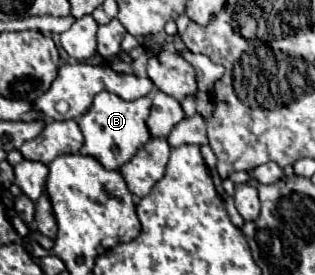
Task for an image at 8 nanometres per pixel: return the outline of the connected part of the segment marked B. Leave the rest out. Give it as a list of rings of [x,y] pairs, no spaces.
[[[102,91],[94,97],[90,109],[78,119],[78,125],[84,135],[84,145],[80,149],[82,155],[90,155],[98,159],[106,169],[118,171],[124,163],[128,163],[140,147],[150,141],[150,131],[146,119],[150,115],[152,99],[140,97],[136,101],[124,101],[118,95]]]

